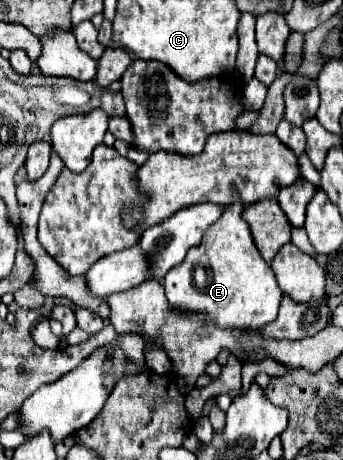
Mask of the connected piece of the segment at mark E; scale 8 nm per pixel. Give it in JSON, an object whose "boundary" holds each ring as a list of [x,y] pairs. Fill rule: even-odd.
{"boundary":[[[235,193],[235,203],[225,207],[225,213],[205,231],[201,245],[191,249],[185,261],[165,275],[163,287],[173,307],[205,313],[217,325],[259,331],[277,319],[283,293],[277,289],[271,265],[259,255],[241,211],[243,205]]]}

